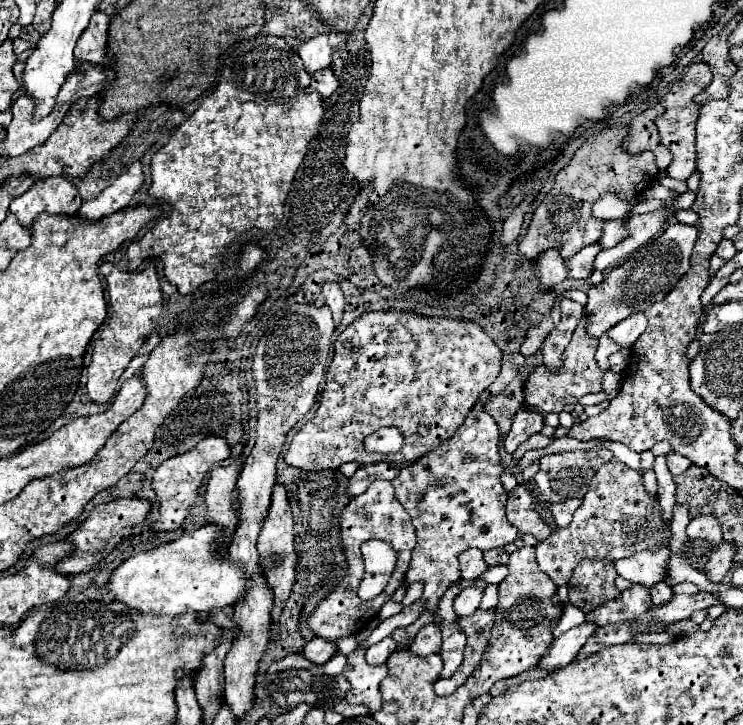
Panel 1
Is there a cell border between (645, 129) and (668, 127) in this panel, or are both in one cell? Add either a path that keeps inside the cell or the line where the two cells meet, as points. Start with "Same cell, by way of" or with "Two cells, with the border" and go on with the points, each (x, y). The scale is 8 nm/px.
Two cells, with the border (661, 103), (665, 108), (665, 112), (655, 119), (655, 125), (660, 135), (660, 142), (667, 147), (672, 155), (671, 164), (667, 167), (666, 172)

